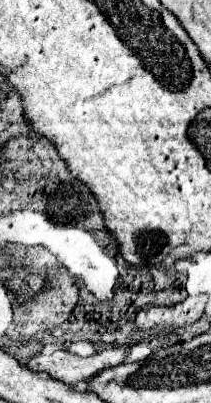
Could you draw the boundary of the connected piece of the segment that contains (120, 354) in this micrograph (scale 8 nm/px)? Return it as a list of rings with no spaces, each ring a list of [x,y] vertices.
[[[131,345],[121,347],[107,347],[103,351],[97,351],[91,357],[79,357],[69,351],[53,351],[53,353],[39,353],[27,361],[27,367],[31,371],[45,371],[53,379],[59,379],[67,385],[75,385],[79,381],[89,379],[91,375],[97,375],[99,371],[119,365],[129,355]]]

